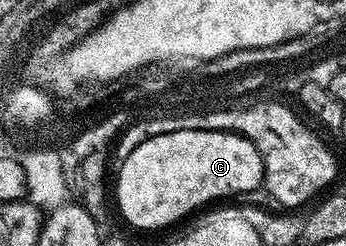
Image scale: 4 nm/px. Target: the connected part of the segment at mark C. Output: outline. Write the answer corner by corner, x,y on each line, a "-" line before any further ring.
183,129
148,136
123,159
117,172
117,208
137,228
165,228
212,200
260,189
265,178
259,150
236,132

